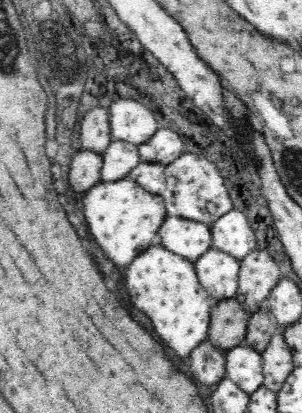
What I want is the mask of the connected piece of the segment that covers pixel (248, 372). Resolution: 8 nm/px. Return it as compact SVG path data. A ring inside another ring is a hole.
M241 345L235 349L224 352L226 357L225 377L235 385L252 396L260 387L263 387L262 355Z

